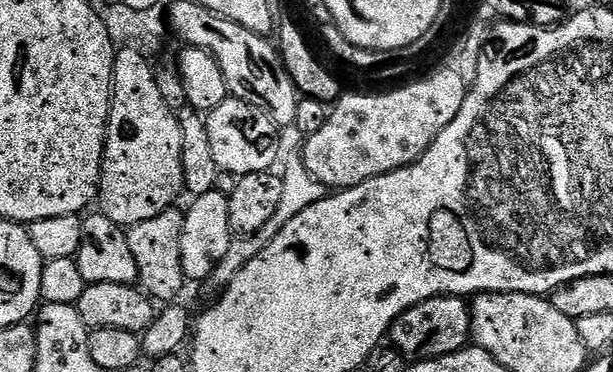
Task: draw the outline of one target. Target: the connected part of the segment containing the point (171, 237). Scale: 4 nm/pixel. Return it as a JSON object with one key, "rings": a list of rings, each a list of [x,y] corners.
{"rings":[[[177,207],[164,209],[155,219],[143,219],[143,223],[127,229],[131,256],[135,259],[140,288],[154,302],[173,303],[178,300],[187,278],[179,259],[179,235],[183,233],[184,212]]]}

